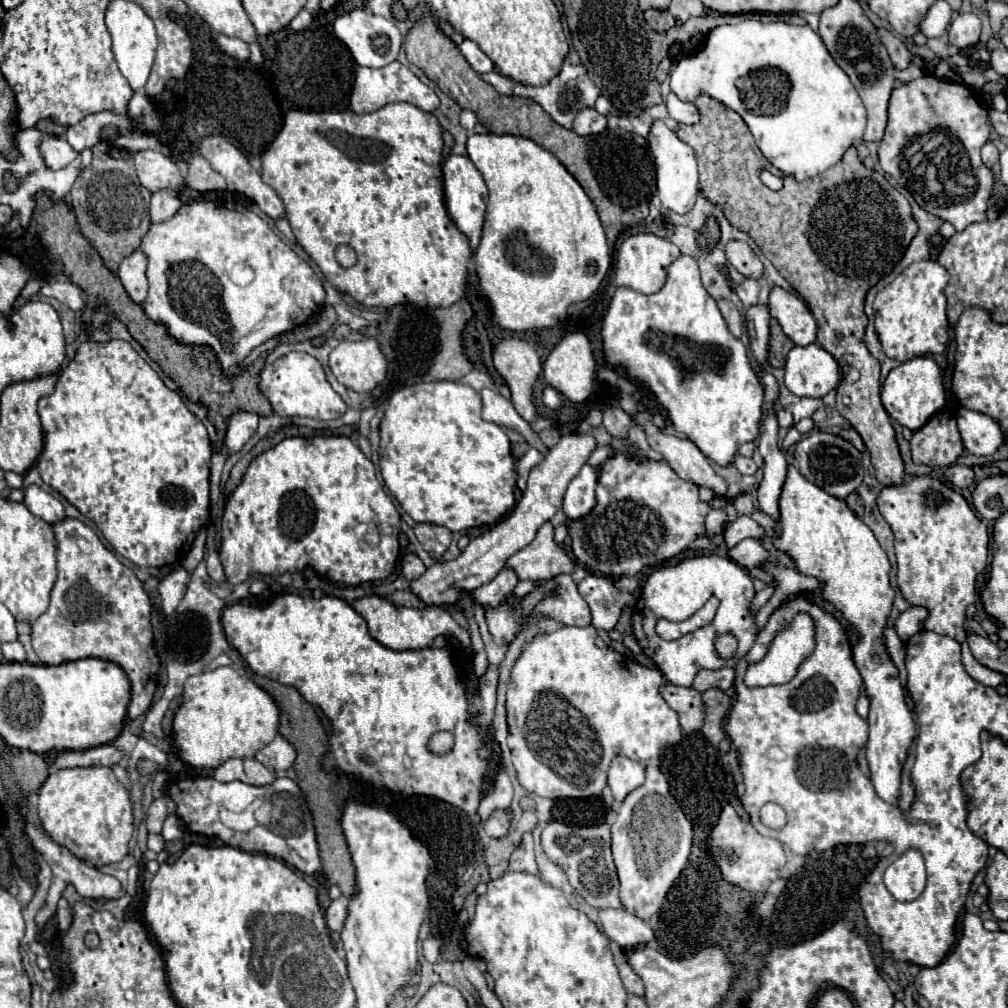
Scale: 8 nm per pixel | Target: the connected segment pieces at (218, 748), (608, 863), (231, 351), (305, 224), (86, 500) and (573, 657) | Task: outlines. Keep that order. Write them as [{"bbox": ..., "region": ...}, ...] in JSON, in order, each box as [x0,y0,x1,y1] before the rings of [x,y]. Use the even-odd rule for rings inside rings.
[{"bbox":[174,667,280,769],"region":[[[218,667],[186,679],[184,699],[174,715],[174,745],[184,763],[216,769],[224,759],[254,757],[278,735],[278,717],[280,711],[274,699],[252,679],[232,667]]]},{"bbox":[542,821,622,909],"region":[[[552,821],[542,831],[542,849],[550,861],[560,865],[568,875],[570,885],[596,909],[604,907],[622,907],[618,899],[618,877],[616,867],[610,853],[610,825],[594,825],[594,827],[578,827],[572,829],[558,821]]]},{"bbox":[138,201,326,375],"region":[[[194,201],[182,205],[170,221],[152,223],[138,249],[148,257],[148,297],[142,303],[146,315],[166,325],[168,333],[180,343],[210,345],[228,375],[240,367],[240,361],[254,347],[308,323],[324,307],[326,291],[310,263],[300,259],[266,221],[238,203]],[[248,275],[254,277],[246,281]]]},{"bbox":[262,103,472,307],"region":[[[390,103],[374,113],[358,115],[352,111],[330,111],[330,113],[304,113],[304,111],[288,111],[284,117],[284,125],[276,139],[268,145],[268,149],[262,153],[262,179],[278,193],[278,197],[284,203],[286,219],[290,221],[290,227],[296,235],[296,241],[300,247],[310,255],[310,259],[320,267],[320,271],[334,283],[334,287],[340,293],[348,293],[364,307],[394,307],[400,303],[412,303],[418,307],[450,307],[454,301],[460,301],[464,297],[466,289],[466,275],[468,275],[468,261],[472,259],[472,249],[468,243],[468,237],[454,225],[454,221],[448,215],[446,199],[444,199],[444,183],[442,183],[442,127],[438,119],[432,113],[420,111],[418,107],[410,103]],[[338,245],[350,245],[356,251],[358,263],[350,269],[344,269],[338,265],[334,251]]]},{"bbox":[36,339,212,567],"region":[[[110,339],[104,343],[98,341],[84,341],[78,345],[74,359],[70,359],[68,367],[60,373],[56,389],[52,395],[42,397],[38,401],[38,415],[42,419],[44,427],[44,449],[36,461],[38,473],[46,485],[56,489],[62,497],[66,497],[84,517],[92,519],[96,527],[102,531],[104,539],[112,545],[114,551],[118,551],[122,557],[130,559],[134,565],[144,565],[144,567],[164,567],[176,561],[182,561],[186,553],[192,547],[192,541],[196,533],[208,525],[210,519],[210,457],[212,457],[212,445],[208,439],[208,431],[202,425],[202,421],[190,413],[182,397],[168,389],[158,373],[132,349],[130,343],[120,341],[120,339]]]},{"bbox":[506,625,682,799],"region":[[[592,625],[588,627],[562,627],[554,633],[542,633],[536,635],[532,641],[528,641],[524,645],[522,655],[518,657],[516,665],[512,667],[512,675],[510,675],[510,683],[508,683],[508,691],[506,691],[506,713],[508,713],[508,747],[512,751],[512,763],[516,767],[518,773],[518,781],[520,785],[530,791],[536,793],[540,797],[548,797],[548,799],[556,799],[556,797],[576,797],[576,799],[584,799],[584,797],[592,797],[592,795],[600,795],[604,785],[606,785],[606,773],[608,773],[608,765],[610,759],[614,755],[628,755],[630,759],[642,761],[642,759],[658,759],[664,755],[668,745],[674,745],[682,739],[682,731],[678,725],[678,715],[668,707],[668,703],[662,699],[660,695],[660,687],[664,685],[664,677],[658,669],[648,669],[644,665],[634,663],[634,667],[630,667],[628,659],[620,653],[616,653],[610,647],[596,647],[594,643],[596,639],[596,629]],[[548,753],[556,753],[554,757],[546,757]]]}]

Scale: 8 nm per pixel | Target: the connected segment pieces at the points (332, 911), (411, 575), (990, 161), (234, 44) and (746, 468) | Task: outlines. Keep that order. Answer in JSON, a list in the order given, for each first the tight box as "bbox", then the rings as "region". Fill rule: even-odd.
[{"bbox":[326,895,348,931],"region":[[[340,895],[330,903],[330,907],[326,909],[326,925],[330,931],[342,931],[346,911],[348,911],[348,897]]]},{"bbox":[402,553,426,581],"region":[[[410,553],[404,555],[404,559],[402,559],[402,573],[404,573],[404,577],[408,581],[418,579],[424,571],[426,571],[426,567],[424,567],[424,563],[416,555],[410,555]]]},{"bbox":[982,141,998,167],"region":[[[988,141],[984,147],[982,147],[982,161],[986,167],[994,167],[994,163],[998,161],[998,149],[994,147],[992,141]]]},{"bbox":[218,35,250,61],"region":[[[222,35],[222,37],[218,39],[218,45],[220,45],[220,49],[222,49],[224,53],[228,53],[228,55],[234,57],[234,59],[246,61],[246,59],[250,57],[248,43],[244,43],[244,41],[240,41],[240,39],[234,39],[234,37],[226,37],[226,35]]]},{"bbox":[734,455,756,475],"region":[[[736,455],[734,457],[734,467],[742,473],[742,475],[754,475],[756,473],[756,463],[750,459],[750,457],[744,457],[744,455]]]}]

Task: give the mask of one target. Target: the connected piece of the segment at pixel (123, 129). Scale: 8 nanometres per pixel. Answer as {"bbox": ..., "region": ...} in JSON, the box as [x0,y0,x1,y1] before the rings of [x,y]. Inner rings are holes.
{"bbox":[68,111,136,151],"region":[[[104,111],[104,113],[92,113],[92,115],[84,117],[78,125],[68,127],[68,143],[76,151],[92,147],[98,141],[104,125],[116,125],[122,135],[136,133],[136,131],[132,131],[132,123],[128,123],[126,115],[112,115],[112,113]]]}

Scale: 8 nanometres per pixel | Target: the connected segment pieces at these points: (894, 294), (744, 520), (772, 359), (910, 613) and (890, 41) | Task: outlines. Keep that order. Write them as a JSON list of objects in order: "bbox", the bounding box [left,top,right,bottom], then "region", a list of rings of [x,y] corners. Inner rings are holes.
[{"bbox":[874,261,948,363],"region":[[[916,261],[876,295],[874,327],[888,357],[904,363],[918,355],[936,355],[946,349],[948,317],[946,297],[942,293],[946,283],[948,271],[936,261]]]},{"bbox":[724,515,762,547],"region":[[[738,515],[728,527],[726,527],[726,533],[724,533],[724,539],[726,539],[726,545],[728,547],[734,547],[736,543],[740,543],[742,539],[746,537],[754,537],[754,539],[760,539],[762,537],[762,527],[752,521],[748,515]]]},{"bbox":[768,319,794,367],"region":[[[770,319],[770,343],[768,343],[768,363],[772,367],[784,367],[788,351],[794,347],[794,341],[784,335],[776,319]]]},{"bbox":[896,605,928,639],"region":[[[914,605],[910,607],[908,611],[904,611],[898,621],[896,621],[896,633],[902,637],[902,639],[908,639],[916,633],[922,631],[924,627],[924,621],[928,617],[928,609],[926,607],[920,607],[920,605]]]},{"bbox":[878,29,912,69],"region":[[[878,29],[878,37],[880,37],[880,41],[886,45],[892,63],[894,63],[898,69],[904,69],[904,67],[910,63],[910,59],[912,59],[912,55],[910,55],[910,51],[906,49],[904,41],[902,41],[900,37],[896,37],[894,33],[890,33],[888,29]]]}]

